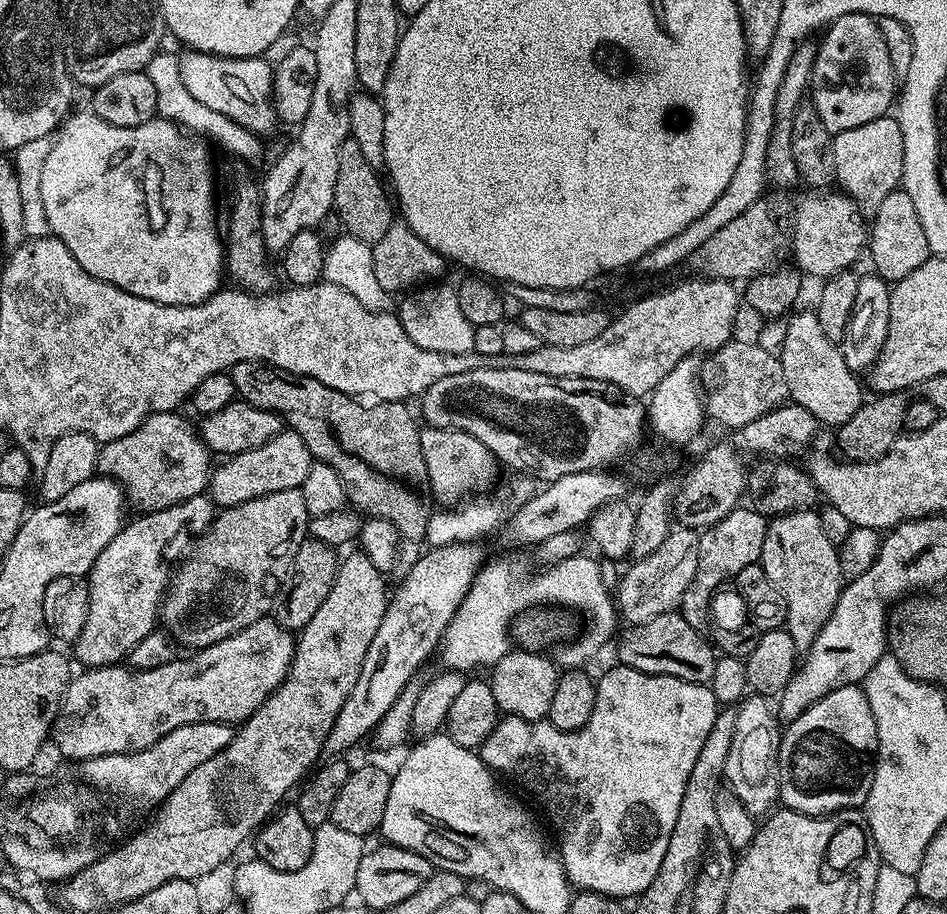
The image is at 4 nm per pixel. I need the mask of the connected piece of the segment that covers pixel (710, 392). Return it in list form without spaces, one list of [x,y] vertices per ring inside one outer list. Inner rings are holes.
[[[733,338],[711,353],[700,365],[700,383],[706,397],[706,416],[724,428],[735,430],[762,418],[789,399],[786,374],[782,374],[780,357],[767,352],[758,342]]]

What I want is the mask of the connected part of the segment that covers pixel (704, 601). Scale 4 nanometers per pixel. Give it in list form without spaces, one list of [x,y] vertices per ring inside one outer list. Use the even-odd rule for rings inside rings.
[[[737,506],[733,512],[726,514],[726,518],[722,518],[722,522],[712,524],[700,532],[698,570],[690,586],[686,586],[686,594],[682,594],[682,602],[678,609],[680,616],[686,618],[686,622],[690,622],[694,630],[702,634],[709,631],[712,623],[712,595],[721,591],[729,582],[735,581],[739,572],[746,570],[746,566],[759,561],[767,529],[768,520],[762,513],[751,506]]]

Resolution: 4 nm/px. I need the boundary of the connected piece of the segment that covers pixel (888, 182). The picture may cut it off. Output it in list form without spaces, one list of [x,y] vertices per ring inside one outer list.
[[[895,115],[879,116],[874,122],[842,130],[832,137],[836,184],[851,196],[865,214],[875,213],[886,194],[897,191],[904,179],[904,147],[899,119]]]

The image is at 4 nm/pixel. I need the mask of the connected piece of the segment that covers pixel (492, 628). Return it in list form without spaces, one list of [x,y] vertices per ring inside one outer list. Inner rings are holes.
[[[587,554],[571,556],[540,570],[544,572],[528,572],[522,561],[511,560],[508,556],[491,560],[481,567],[480,573],[474,578],[466,598],[458,606],[450,626],[446,626],[444,638],[440,642],[438,660],[440,656],[444,663],[441,665],[451,671],[472,674],[475,668],[491,669],[510,651],[508,638],[510,642],[510,629],[516,617],[537,606],[559,606],[564,610],[577,608],[588,623],[584,628],[584,636],[577,635],[559,649],[558,664],[561,669],[583,669],[584,663],[594,659],[600,647],[612,635],[612,639],[617,635],[617,605],[610,595],[609,585],[602,582],[600,564],[592,561]]]

